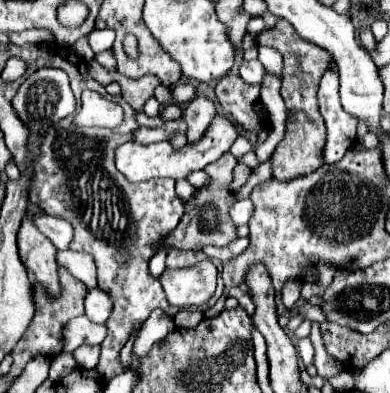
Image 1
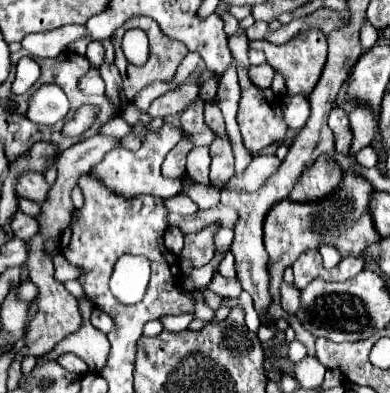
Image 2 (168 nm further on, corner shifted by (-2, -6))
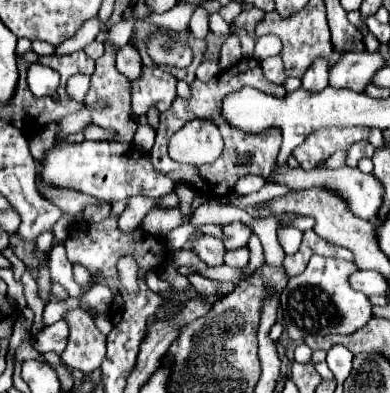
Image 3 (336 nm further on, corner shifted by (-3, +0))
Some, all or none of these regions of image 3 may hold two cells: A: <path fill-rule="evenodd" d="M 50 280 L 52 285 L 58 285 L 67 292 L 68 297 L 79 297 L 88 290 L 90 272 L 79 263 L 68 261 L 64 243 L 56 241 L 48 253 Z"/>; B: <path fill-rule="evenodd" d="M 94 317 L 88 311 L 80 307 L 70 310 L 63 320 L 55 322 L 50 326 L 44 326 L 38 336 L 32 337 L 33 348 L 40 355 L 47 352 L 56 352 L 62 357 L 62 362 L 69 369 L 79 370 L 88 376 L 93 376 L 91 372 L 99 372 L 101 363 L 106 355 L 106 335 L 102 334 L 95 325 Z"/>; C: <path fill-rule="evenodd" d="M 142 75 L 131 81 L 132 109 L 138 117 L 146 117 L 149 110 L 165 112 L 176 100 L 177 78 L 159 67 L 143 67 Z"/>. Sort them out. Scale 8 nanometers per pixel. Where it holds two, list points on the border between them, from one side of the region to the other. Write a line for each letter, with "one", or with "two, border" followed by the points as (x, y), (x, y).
A: two, border (73, 263), (71, 265), (72, 277), (83, 290)
B: two, border (64, 319), (69, 333), (61, 355)
C: one

